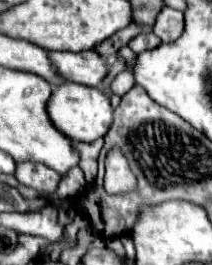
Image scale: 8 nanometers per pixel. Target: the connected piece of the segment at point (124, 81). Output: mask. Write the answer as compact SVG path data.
M122 71L122 73L118 73L118 75L114 77L114 81L112 81L112 85L110 85L110 91L122 97L132 85L134 85L134 75L132 75L130 71Z

